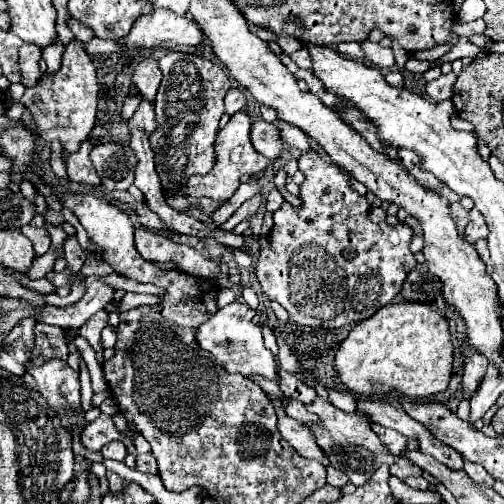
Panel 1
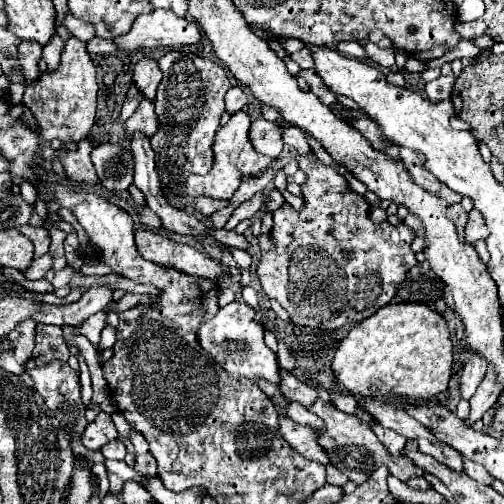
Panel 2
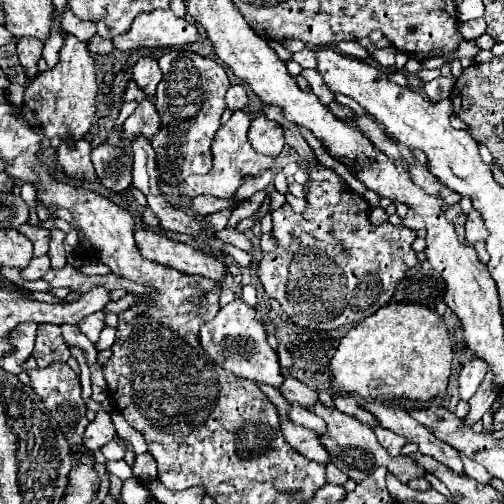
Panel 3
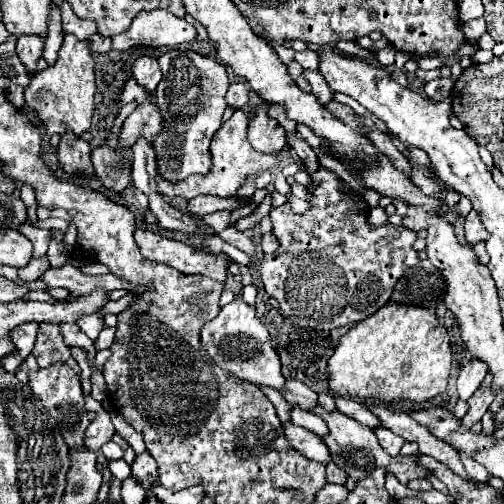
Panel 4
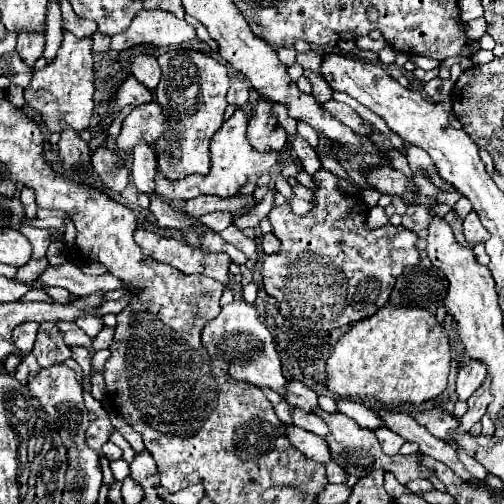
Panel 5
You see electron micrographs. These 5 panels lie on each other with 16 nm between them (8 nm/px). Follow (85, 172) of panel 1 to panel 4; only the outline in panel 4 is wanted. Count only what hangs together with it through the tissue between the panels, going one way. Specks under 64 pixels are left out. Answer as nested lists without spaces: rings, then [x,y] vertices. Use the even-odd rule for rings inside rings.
[[[66,130],[58,144],[58,160],[64,166],[66,172],[86,172],[92,174],[92,162],[90,162],[90,146],[88,142],[80,140],[76,134]]]

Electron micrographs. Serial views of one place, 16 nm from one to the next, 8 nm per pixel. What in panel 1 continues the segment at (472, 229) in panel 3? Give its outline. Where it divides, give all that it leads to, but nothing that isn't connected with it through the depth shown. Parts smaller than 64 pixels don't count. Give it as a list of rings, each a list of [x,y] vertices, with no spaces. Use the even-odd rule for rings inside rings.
[[[476,208],[470,210],[470,220],[468,220],[468,226],[466,226],[464,234],[466,234],[466,240],[468,240],[468,242],[476,242],[476,240],[488,236],[486,220],[484,220],[484,216],[482,216]]]

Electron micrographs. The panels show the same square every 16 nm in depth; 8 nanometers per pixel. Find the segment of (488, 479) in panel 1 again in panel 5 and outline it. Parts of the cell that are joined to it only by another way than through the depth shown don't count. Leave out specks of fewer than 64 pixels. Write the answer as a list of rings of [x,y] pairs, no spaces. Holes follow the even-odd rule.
[[[456,448],[456,454],[458,454],[458,460],[466,466],[466,470],[468,470],[474,478],[478,478],[478,480],[484,480],[484,478],[486,478],[486,470],[480,466],[480,462],[472,460],[472,456],[468,456],[462,448]]]

